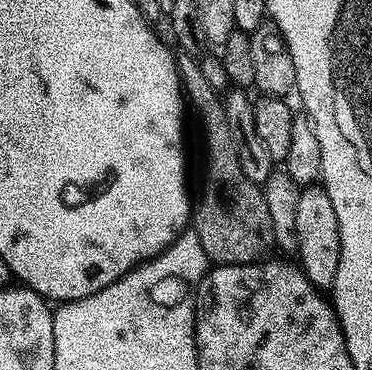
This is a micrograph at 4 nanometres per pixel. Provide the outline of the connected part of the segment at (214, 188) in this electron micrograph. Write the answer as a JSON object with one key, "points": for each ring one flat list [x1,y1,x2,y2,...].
{"points":[[184,52,176,55,177,59,177,74,181,78,181,93,187,103,187,114,191,119,191,126,197,129,197,134,201,137,201,175,197,178,197,190,195,186,195,197,191,202,191,228,199,236,199,244,203,244,203,252,207,252,210,263,218,266,248,266,250,264,256,264,266,257,265,254,274,245,273,241,273,229,271,228,271,218,267,216,267,204,265,203,265,196,260,185,253,183,244,174,241,168,239,168,239,161,235,156,234,144,231,141,231,133,228,128,227,118,224,112,224,104,222,97,212,90,211,86,207,84,206,78,200,71,200,61,194,55]]}

